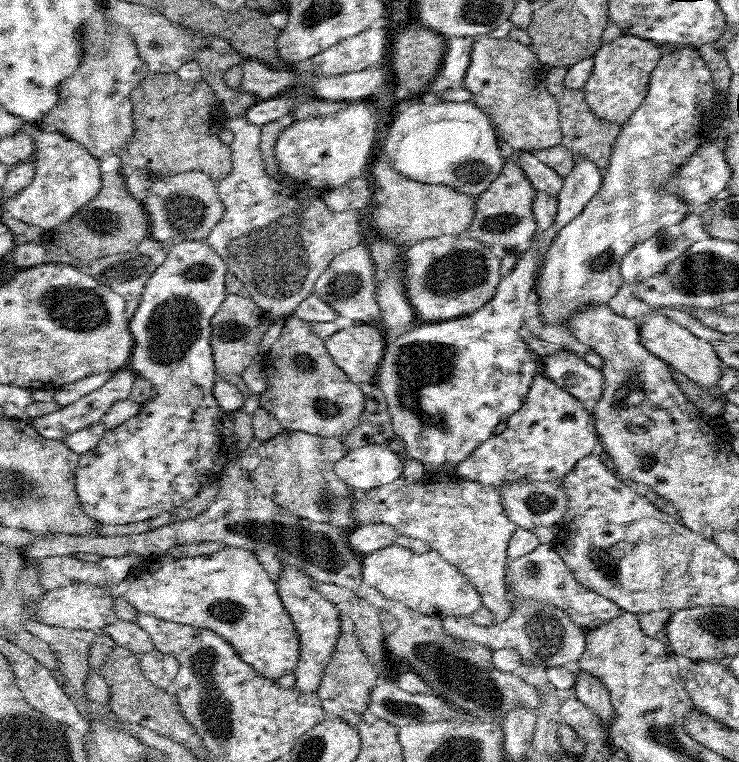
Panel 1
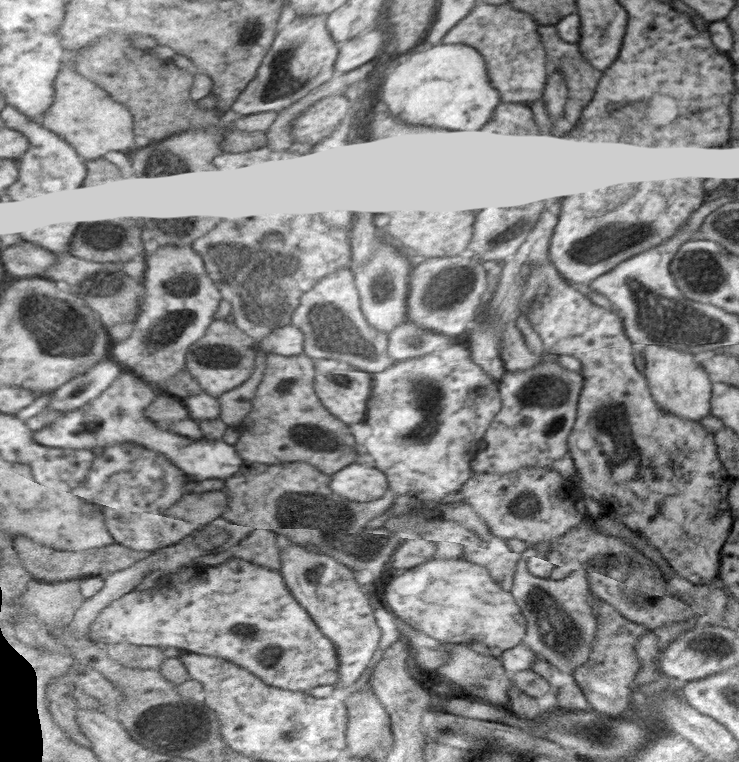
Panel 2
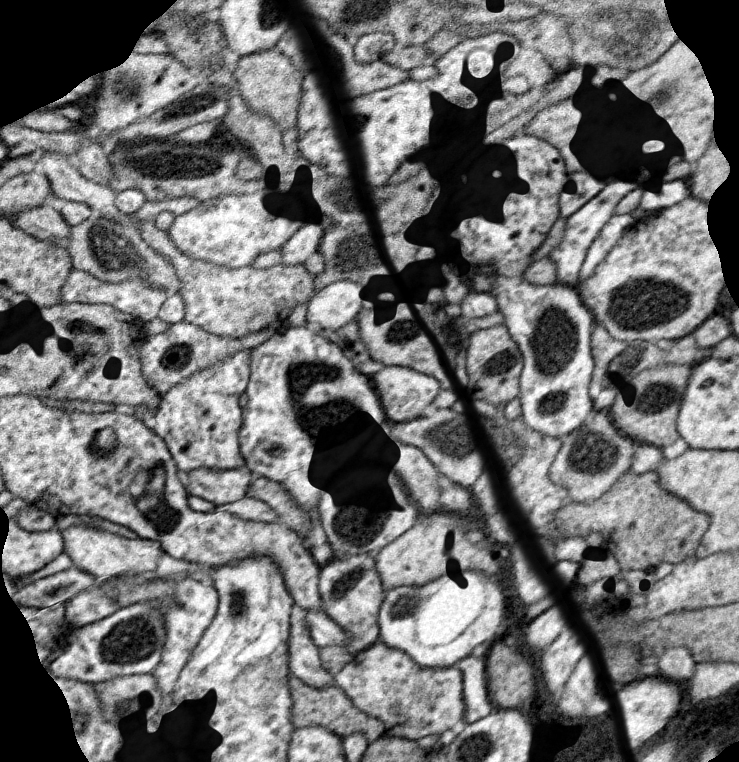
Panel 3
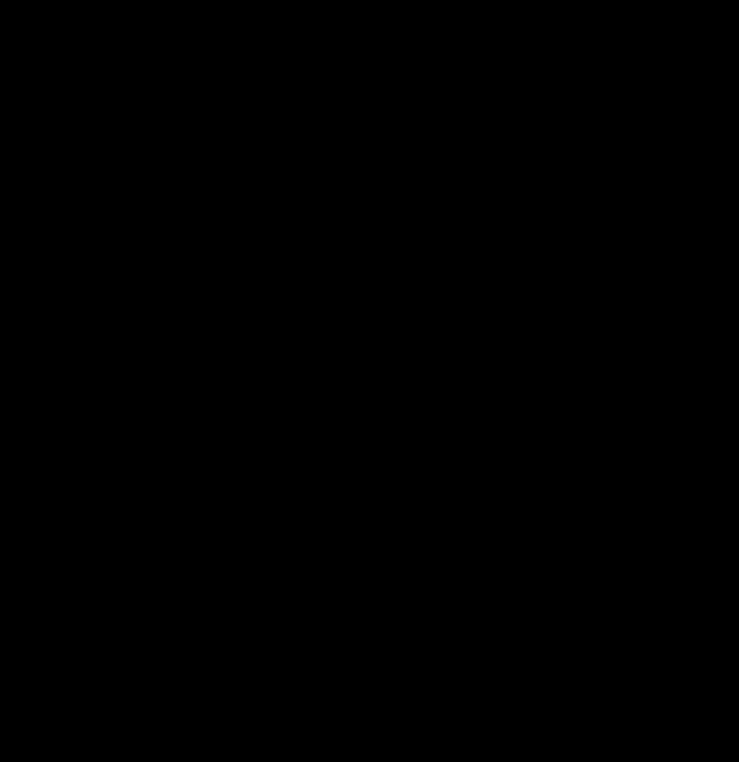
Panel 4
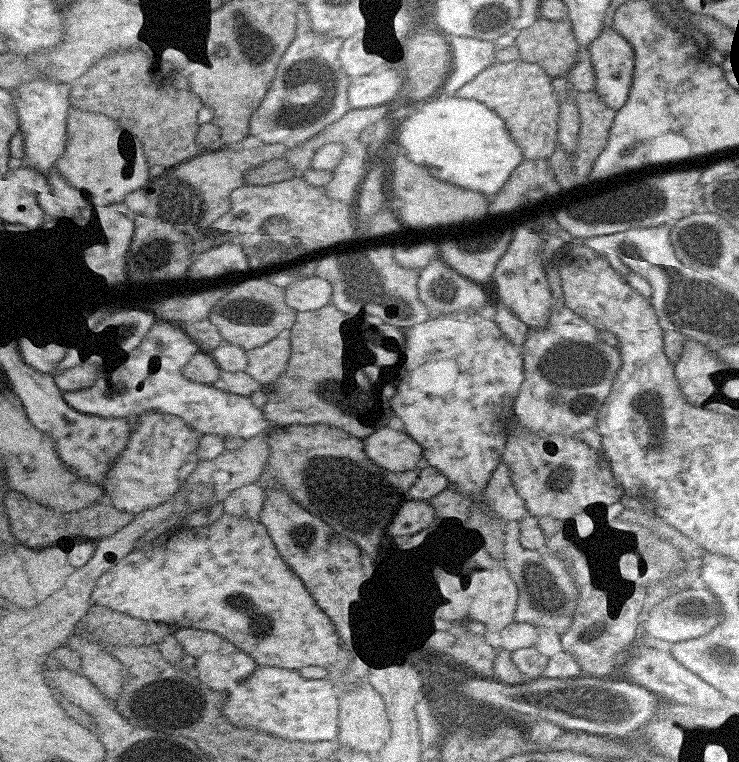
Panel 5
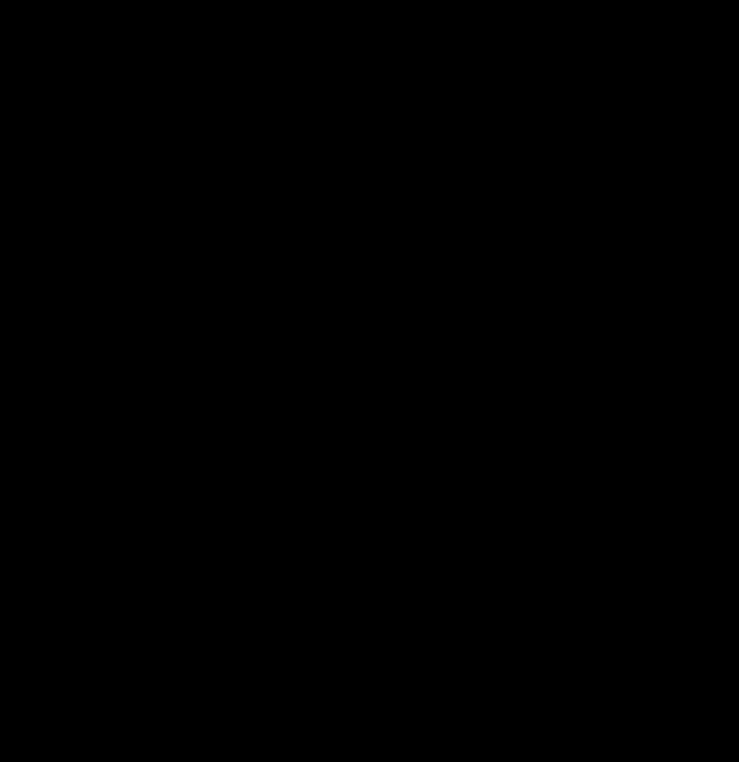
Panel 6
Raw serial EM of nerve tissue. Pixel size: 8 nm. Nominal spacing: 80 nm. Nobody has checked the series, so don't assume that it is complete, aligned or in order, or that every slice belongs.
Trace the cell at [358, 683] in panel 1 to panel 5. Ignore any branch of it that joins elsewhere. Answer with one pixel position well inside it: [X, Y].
[363, 721]

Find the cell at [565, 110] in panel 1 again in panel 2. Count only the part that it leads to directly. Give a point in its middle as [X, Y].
[580, 76]

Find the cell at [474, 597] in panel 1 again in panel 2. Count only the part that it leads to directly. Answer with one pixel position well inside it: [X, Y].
[451, 600]

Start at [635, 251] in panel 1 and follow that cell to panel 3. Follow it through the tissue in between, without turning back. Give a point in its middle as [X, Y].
[189, 607]

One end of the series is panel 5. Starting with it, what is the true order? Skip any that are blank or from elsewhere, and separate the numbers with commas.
5, 2, 3, 1

